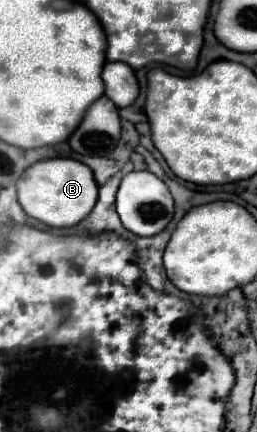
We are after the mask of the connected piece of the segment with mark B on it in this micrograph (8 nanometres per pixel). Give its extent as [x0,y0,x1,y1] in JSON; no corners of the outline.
[17,158,99,228]

